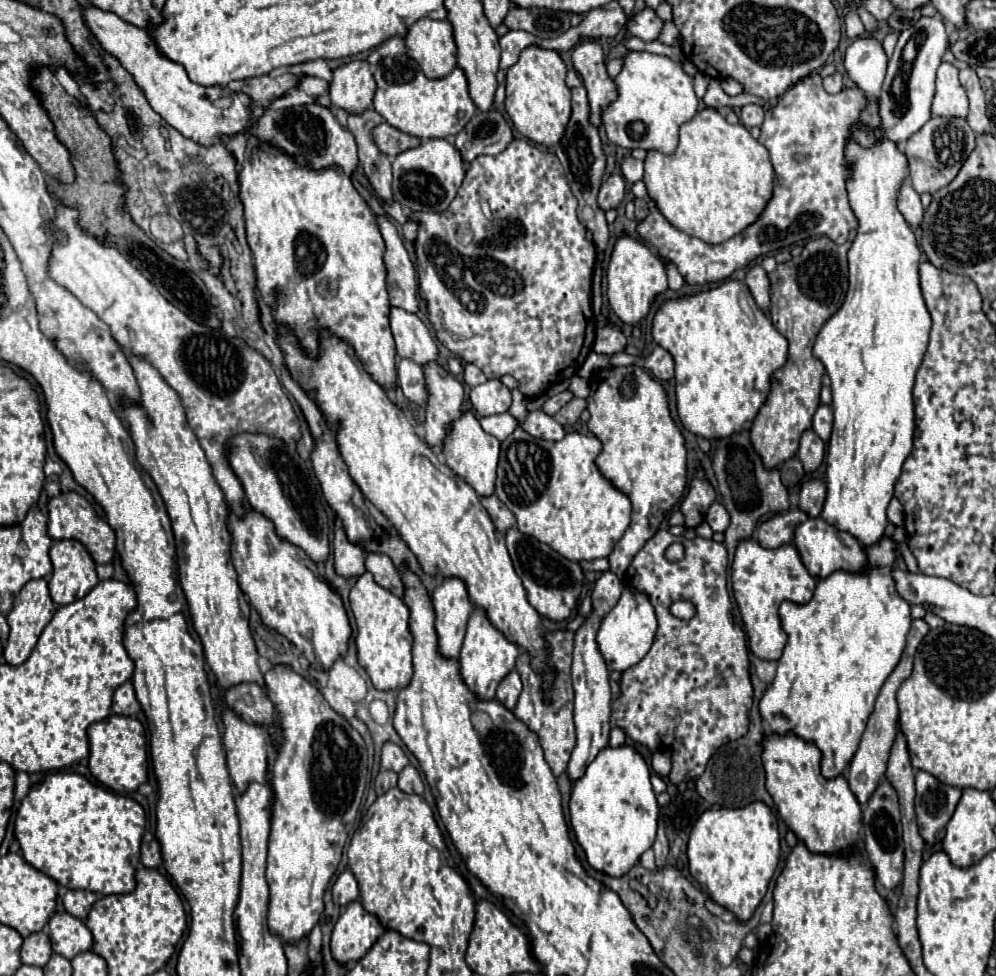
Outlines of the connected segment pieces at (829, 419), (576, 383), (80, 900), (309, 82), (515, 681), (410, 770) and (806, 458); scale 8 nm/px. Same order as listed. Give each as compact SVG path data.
M821 404L813 416L813 430L823 438L829 440L833 428L833 410L827 404Z
M573 376L573 378L571 378L571 384L569 384L569 392L573 392L573 394L579 396L579 398L587 398L587 396L589 396L587 380L583 380L583 378L579 378L579 376Z
M67 890L67 894L63 896L65 910L79 920L87 920L87 914L89 914L91 906L95 904L95 900L97 900L97 896L89 890Z
M303 76L303 78L299 80L297 88L299 88L299 90L303 90L305 94L309 94L311 98L319 100L319 98L327 92L329 84L327 84L325 80L321 80L321 78L315 78L315 76Z
M517 670L509 672L497 686L497 700L505 704L505 708L513 710L517 704L517 698L521 694L521 678L517 674Z
M407 764L399 772L399 790L407 792L407 794L423 794L423 782L421 782L421 776L415 770L415 766Z
M809 428L809 430L805 430L803 436L801 436L801 444L799 444L797 456L799 456L799 460L803 462L805 470L807 470L807 472L813 472L813 470L817 470L819 464L823 462L825 442Z

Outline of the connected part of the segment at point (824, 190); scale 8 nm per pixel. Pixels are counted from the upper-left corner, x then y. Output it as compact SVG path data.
M819 74L801 78L765 114L765 120L761 124L759 142L769 152L775 182L771 200L753 224L721 244L707 244L671 226L659 214L655 204L649 202L651 214L637 226L639 234L657 248L661 260L677 264L687 284L721 282L729 278L737 268L747 266L753 258L787 248L807 238L809 234L829 236L833 238L833 242L843 244L849 230L857 226L857 218L849 206L845 190L849 168L843 150L851 134L863 146L873 144L873 134L865 132L863 128L853 128L863 108L865 96L859 88L843 88L839 94L827 94L821 86Z

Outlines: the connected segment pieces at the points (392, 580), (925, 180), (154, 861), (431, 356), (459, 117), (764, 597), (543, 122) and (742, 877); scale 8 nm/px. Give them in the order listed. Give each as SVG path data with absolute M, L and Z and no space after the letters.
M369 552L365 558L365 568L373 574L375 582L387 590L391 590L395 596L403 596L403 582L399 576L399 570L395 568L395 564L391 562L389 556L381 554L381 552Z
M933 116L927 124L923 124L921 130L917 130L905 144L901 144L901 150L905 152L909 160L911 170L911 184L913 188L923 194L935 194L943 186L947 186L963 166L965 158L975 148L975 132L969 128L965 118L943 118Z
M157 840L141 844L141 862L147 868L155 868L161 864L161 846Z
M391 306L389 324L391 324L391 334L395 338L395 348L399 356L411 358L421 366L425 362L439 358L437 344L433 342L427 326L419 320L417 314Z
M397 54L393 58L383 58L379 62L379 66L375 68L375 82L377 82L377 92L373 98L375 110L393 128L417 136L421 140L455 136L465 128L465 124L477 110L477 106L469 98L467 78L461 68L455 68L451 74L439 80L431 80L407 54Z
M753 538L741 540L731 566L731 582L735 602L747 628L751 652L761 660L779 660L787 644L787 634L781 628L777 608L785 598L793 598L793 602L809 602L809 598L813 598L813 586L817 584L803 566L799 550L795 544L763 548Z
M527 46L519 54L519 60L507 68L505 72L505 110L509 118L513 120L513 124L517 126L517 130L529 140L545 144L545 146L553 146L561 140L561 134L565 134L565 126L571 114L571 90L565 84L565 76L567 76L567 66L561 60L559 52L547 50L541 46Z
M757 800L743 808L707 810L691 830L689 870L697 882L705 882L711 898L731 910L739 920L749 920L779 864L779 830L771 808Z

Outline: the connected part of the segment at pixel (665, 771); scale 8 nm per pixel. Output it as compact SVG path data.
M658 750L651 761L651 768L662 778L667 777L672 769L671 754L669 750Z

